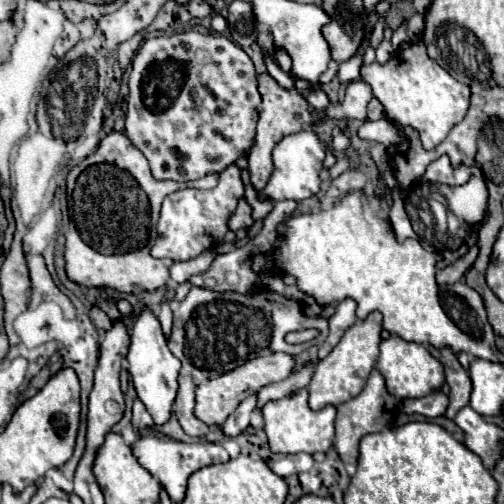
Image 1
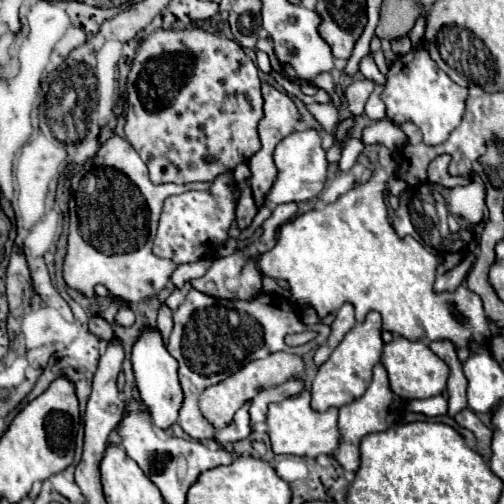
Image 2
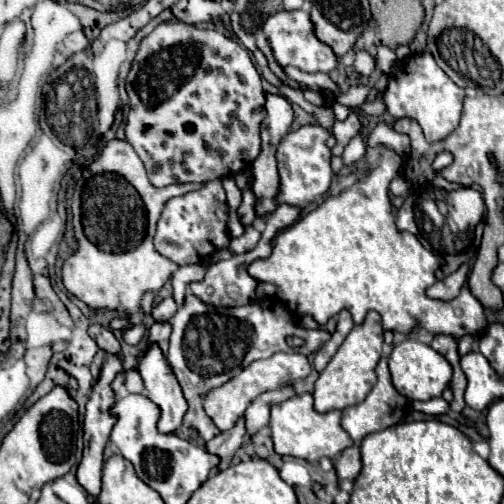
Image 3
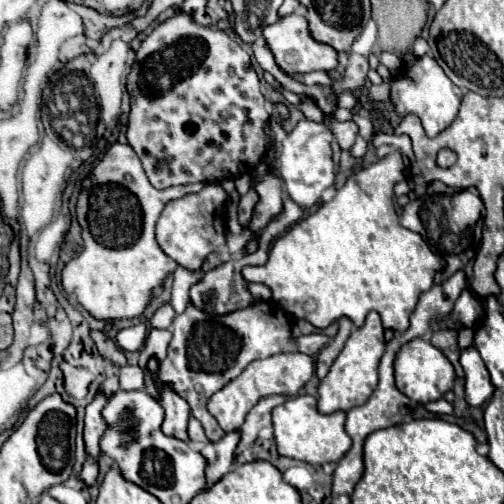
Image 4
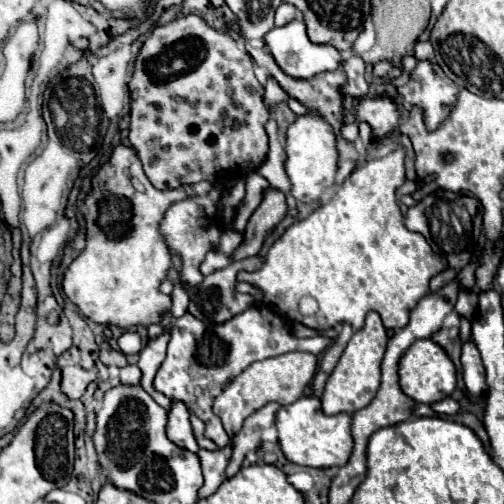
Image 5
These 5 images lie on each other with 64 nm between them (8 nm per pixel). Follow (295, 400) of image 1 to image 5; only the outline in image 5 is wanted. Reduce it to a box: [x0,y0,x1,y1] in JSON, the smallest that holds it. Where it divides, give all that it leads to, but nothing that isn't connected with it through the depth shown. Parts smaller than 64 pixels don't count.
[276,396,354,468]

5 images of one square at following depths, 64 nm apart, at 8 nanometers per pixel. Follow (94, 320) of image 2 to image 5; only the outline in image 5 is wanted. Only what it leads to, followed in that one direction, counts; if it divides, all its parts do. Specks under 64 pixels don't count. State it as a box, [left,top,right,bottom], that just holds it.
[100,342,128,368]

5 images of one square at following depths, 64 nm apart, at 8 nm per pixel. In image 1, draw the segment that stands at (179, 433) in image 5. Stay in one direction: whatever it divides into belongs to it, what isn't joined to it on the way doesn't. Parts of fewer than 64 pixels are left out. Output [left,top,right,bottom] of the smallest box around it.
[128,308,180,426]

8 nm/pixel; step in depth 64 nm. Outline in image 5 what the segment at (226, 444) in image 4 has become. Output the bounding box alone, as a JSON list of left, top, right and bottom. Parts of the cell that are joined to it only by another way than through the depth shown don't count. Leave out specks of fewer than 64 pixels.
[198,448,228,498]

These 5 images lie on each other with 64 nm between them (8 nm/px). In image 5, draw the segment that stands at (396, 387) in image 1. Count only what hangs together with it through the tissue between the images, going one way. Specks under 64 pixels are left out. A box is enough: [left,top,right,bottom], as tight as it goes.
[400,338,456,404]

